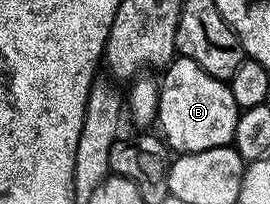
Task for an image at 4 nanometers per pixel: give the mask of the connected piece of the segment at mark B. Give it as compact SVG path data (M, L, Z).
M183 57L173 58L162 74L156 123L165 144L171 150L173 147L176 155L227 147L235 140L242 108L234 101L234 93L230 93L225 80L206 73L206 69Z

